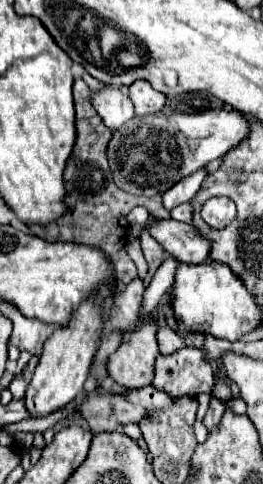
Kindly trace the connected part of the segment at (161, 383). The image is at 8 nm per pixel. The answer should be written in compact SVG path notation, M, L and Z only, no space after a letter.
M187 346L155 360L151 384L169 396L197 396L213 390L215 376L203 350Z

